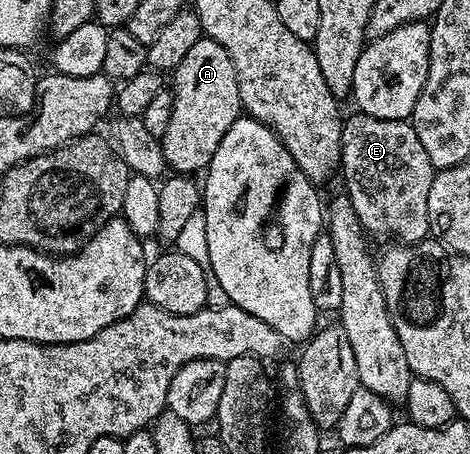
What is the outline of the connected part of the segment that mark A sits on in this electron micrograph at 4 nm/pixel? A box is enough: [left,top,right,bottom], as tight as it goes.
[160,36,241,176]

